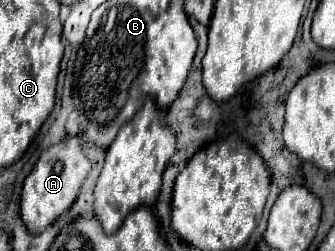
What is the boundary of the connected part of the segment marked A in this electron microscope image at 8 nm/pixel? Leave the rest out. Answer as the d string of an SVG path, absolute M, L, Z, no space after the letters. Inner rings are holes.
M65 136L61 142L41 150L39 160L35 162L33 170L23 182L23 194L21 194L21 220L25 226L33 232L43 232L49 224L55 222L77 198L79 188L83 180L87 178L91 170L91 162L87 160L83 152L83 138L77 136Z

